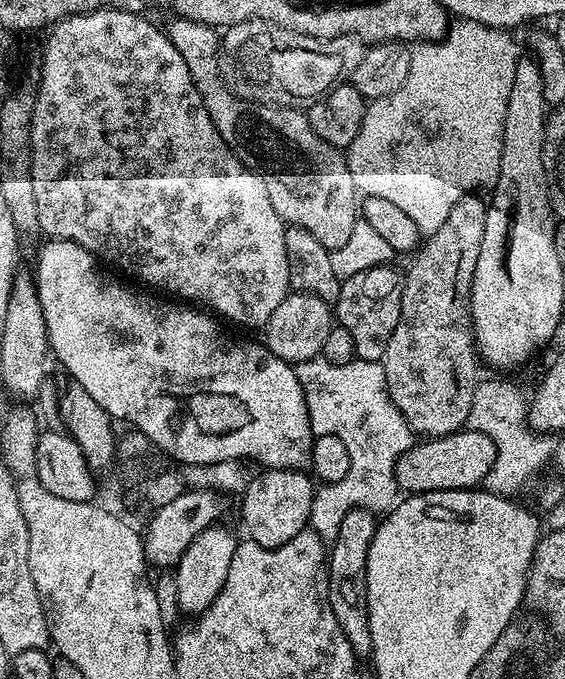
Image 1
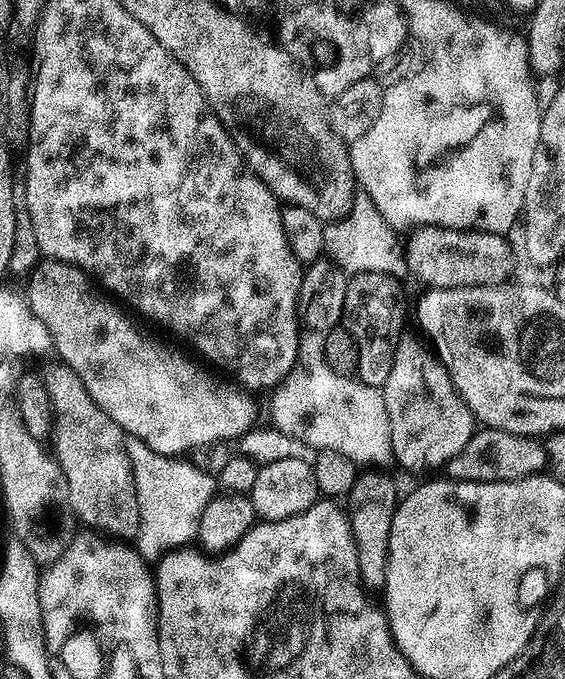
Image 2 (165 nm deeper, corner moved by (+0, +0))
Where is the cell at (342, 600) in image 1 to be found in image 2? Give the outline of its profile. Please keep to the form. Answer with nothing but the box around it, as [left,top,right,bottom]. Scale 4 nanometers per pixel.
[346,470,398,589]

